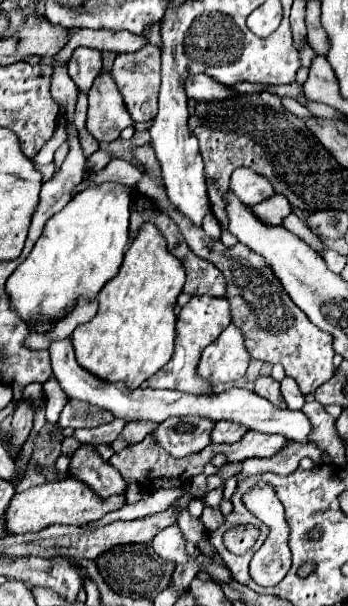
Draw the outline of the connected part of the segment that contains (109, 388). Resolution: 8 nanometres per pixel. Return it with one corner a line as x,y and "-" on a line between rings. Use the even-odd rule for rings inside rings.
68,339
64,341
54,341
50,345
50,355
52,355
52,370
62,391
70,397
70,399
80,399
86,401
94,407
100,407
104,411
110,411
116,419
124,419
124,421
138,421
138,419
148,419
154,423
160,423
172,415
180,417
180,415
200,415
204,419
210,419
212,423
218,421
234,421
240,423
248,429
260,431
260,433
280,433
290,441
296,443
308,443
310,441
310,433
312,433
312,423
310,419
304,415
304,411
290,411
290,409
280,409
276,405
272,405
270,401
258,397
254,391
248,389
238,389
232,387
230,391
222,391
222,393
212,393
212,395
190,395
190,393
182,393
182,391
166,391
166,389
130,389
124,383
110,383
104,379
94,377
92,373
88,373
86,369
82,369
74,357
74,349
72,343

